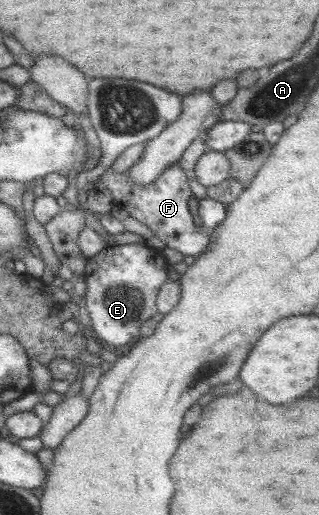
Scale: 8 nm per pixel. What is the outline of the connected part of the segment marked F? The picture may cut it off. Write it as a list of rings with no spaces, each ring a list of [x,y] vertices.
[[[179,162],[167,167],[159,175],[157,182],[148,185],[133,184],[131,171],[119,172],[115,170],[114,165],[99,177],[98,182],[100,181],[112,192],[116,204],[127,210],[131,217],[145,224],[166,246],[195,258],[209,249],[211,230],[204,225],[196,225],[192,217],[189,201],[194,197],[194,193],[190,187],[190,177]]]

